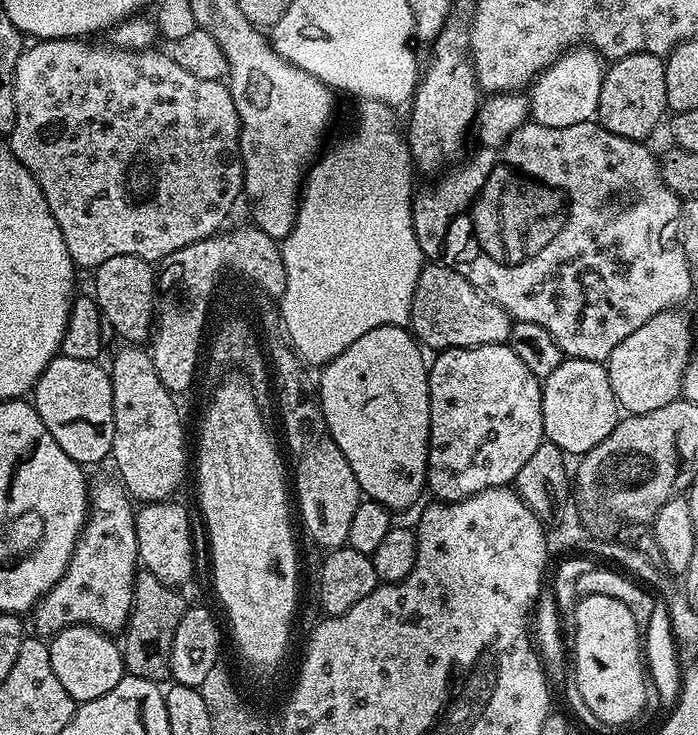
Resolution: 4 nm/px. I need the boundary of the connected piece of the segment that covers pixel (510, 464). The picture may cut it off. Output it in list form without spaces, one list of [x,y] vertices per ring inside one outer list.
[[[505,342],[502,344],[487,344],[477,348],[445,348],[439,353],[436,361],[431,361],[428,369],[428,401],[430,402],[430,426],[428,427],[428,474],[426,477],[426,488],[429,493],[433,492],[435,499],[440,502],[449,500],[461,500],[470,498],[482,490],[491,488],[502,488],[511,485],[516,479],[518,470],[522,470],[534,450],[545,443],[544,427],[542,426],[542,380],[541,377],[530,374],[530,370],[510,350]]]

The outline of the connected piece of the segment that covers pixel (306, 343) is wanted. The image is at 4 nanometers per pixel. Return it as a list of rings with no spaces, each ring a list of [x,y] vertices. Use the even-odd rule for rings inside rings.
[[[381,100],[359,101],[360,109],[356,112],[356,125],[349,136],[344,136],[316,165],[307,169],[302,181],[302,191],[296,209],[296,221],[288,235],[280,244],[282,262],[286,270],[286,290],[278,298],[280,313],[284,319],[286,330],[290,334],[290,342],[296,355],[304,361],[305,365],[323,366],[329,364],[346,346],[351,346],[362,338],[362,334],[370,334],[370,330],[382,326],[394,326],[395,328],[407,325],[412,319],[412,303],[414,302],[414,290],[418,286],[420,271],[424,269],[426,257],[418,246],[418,238],[414,234],[414,222],[412,221],[412,172],[414,173],[414,161],[408,150],[408,141],[405,133],[396,125],[397,113],[389,104],[383,104]]]

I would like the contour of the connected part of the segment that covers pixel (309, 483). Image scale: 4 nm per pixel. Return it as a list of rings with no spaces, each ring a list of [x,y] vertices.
[[[324,438],[313,444],[299,460],[294,500],[295,503],[296,500],[300,503],[300,520],[304,523],[305,530],[312,535],[313,542],[321,544],[324,550],[345,547],[354,510],[358,510],[362,499],[358,478],[354,478],[354,470],[350,470],[346,454],[342,454],[342,450],[338,450],[338,446],[331,439]]]

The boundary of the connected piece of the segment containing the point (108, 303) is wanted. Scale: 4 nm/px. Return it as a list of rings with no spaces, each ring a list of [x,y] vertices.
[[[118,254],[99,264],[93,276],[96,277],[92,280],[91,291],[104,323],[111,326],[117,337],[124,339],[121,341],[132,346],[143,345],[154,327],[154,297],[158,276],[153,265],[137,256]]]

